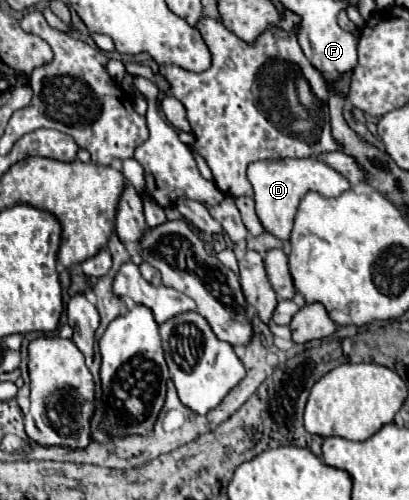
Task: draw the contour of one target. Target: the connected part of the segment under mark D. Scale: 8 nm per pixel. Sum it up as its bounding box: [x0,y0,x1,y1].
[247,158,349,240]

